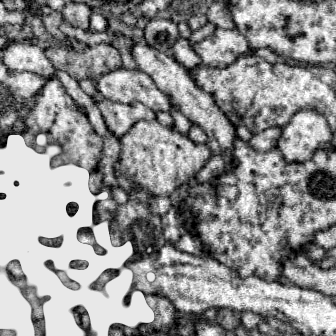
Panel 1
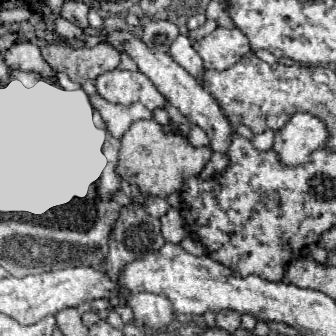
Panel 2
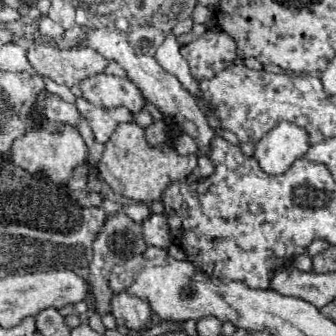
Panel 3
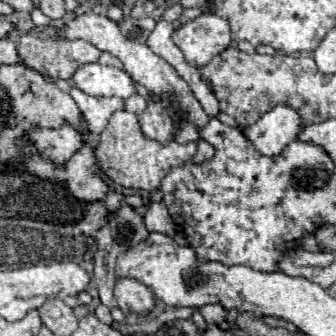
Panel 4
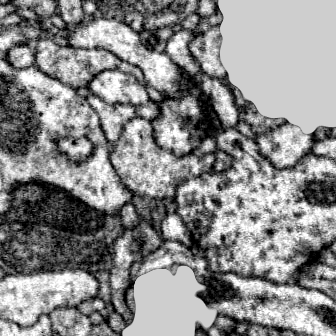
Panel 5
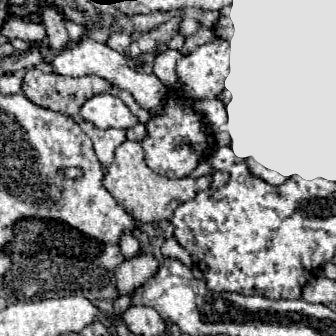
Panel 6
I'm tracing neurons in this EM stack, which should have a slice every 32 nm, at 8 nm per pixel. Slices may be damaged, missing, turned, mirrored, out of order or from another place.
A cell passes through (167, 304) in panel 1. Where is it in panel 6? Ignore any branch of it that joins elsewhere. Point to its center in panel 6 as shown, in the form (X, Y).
(144, 322)

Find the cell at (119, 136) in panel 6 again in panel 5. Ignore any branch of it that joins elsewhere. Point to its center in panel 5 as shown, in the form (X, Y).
(113, 117)

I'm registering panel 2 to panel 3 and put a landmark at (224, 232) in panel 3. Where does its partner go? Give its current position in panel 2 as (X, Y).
(241, 226)

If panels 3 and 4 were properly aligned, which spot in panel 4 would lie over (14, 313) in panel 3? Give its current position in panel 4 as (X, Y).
(20, 307)

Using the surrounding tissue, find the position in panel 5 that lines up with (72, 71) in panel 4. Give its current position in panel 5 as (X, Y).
(91, 78)

